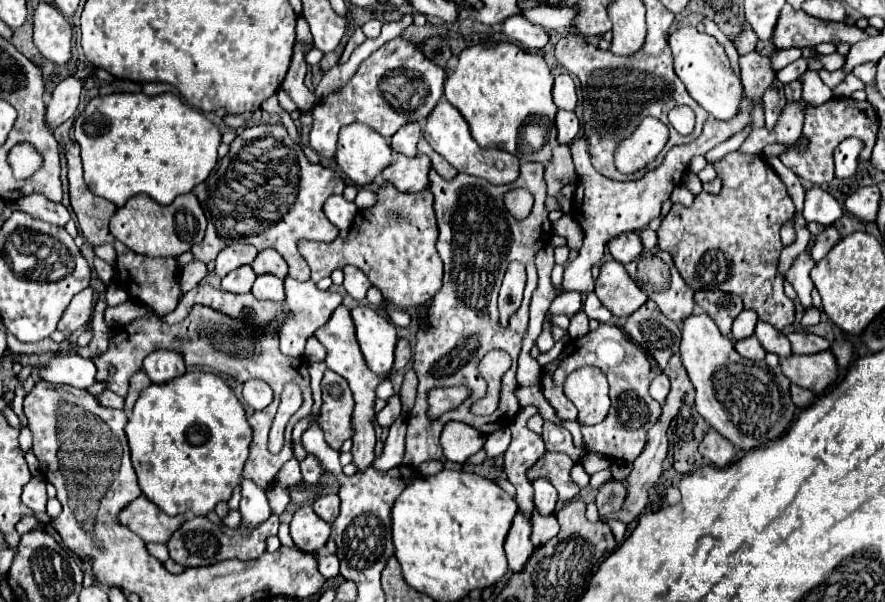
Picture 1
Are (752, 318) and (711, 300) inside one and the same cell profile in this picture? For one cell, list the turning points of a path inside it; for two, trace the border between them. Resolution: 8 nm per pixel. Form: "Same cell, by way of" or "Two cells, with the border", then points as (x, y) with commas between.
Two cells, with the border (730, 336), (734, 319), (736, 319), (736, 317), (745, 308)

